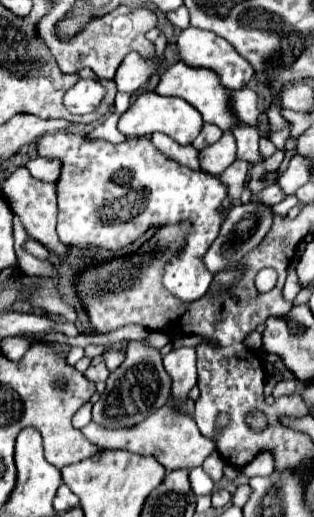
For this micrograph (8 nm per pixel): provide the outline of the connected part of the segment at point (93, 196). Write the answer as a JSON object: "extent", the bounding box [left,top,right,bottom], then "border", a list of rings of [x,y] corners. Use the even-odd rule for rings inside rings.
{"extent":[36,132,226,300],"border":[[[54,132],[36,142],[38,156],[60,158],[58,196],[58,236],[66,246],[80,250],[104,248],[122,250],[148,232],[150,226],[170,226],[190,222],[182,250],[164,268],[164,286],[180,300],[202,298],[212,282],[212,274],[202,264],[202,256],[220,230],[220,208],[226,200],[226,184],[218,178],[192,172],[186,166],[160,154],[148,138],[132,138],[120,144],[92,140],[88,132]]]}

